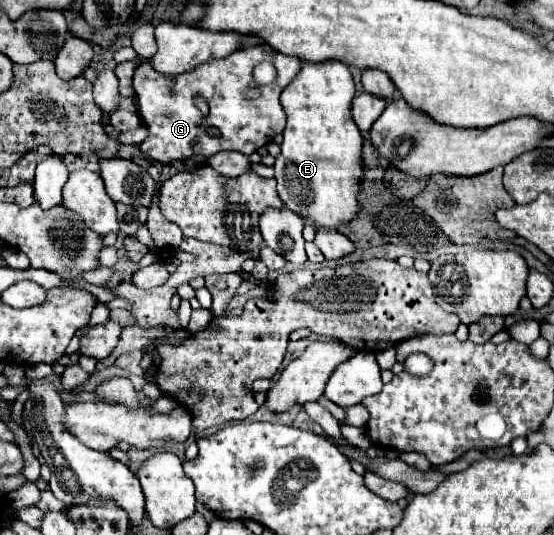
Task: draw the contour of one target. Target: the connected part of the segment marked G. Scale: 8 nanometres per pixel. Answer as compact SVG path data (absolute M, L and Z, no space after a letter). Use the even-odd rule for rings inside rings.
M268 44L250 46L240 52L232 52L226 58L198 64L198 68L192 72L184 72L174 78L162 76L152 68L150 60L144 60L136 68L132 84L138 114L148 128L148 138L140 144L140 150L162 164L186 160L192 154L202 154L208 158L226 150L236 150L250 156L258 148L270 144L274 136L282 134L286 128L286 112L280 104L280 92L298 74L300 64L300 58L280 54L274 48L268 48ZM262 60L270 60L276 66L278 78L268 86L260 86L260 96L256 100L248 100L244 92L250 88L254 66ZM198 96L208 104L208 116L196 108L194 100Z

